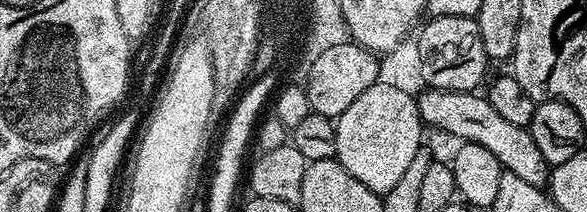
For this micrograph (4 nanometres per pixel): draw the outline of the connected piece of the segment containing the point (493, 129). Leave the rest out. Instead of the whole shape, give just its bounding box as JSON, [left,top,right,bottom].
[417,88,552,188]

